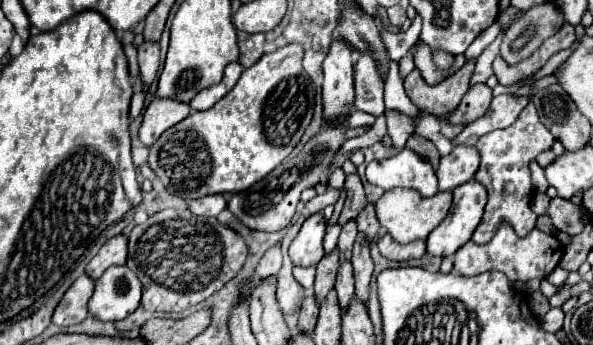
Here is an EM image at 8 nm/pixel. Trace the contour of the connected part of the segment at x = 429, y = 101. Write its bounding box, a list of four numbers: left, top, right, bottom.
[404,61,474,115]

